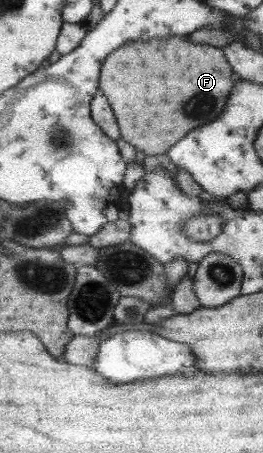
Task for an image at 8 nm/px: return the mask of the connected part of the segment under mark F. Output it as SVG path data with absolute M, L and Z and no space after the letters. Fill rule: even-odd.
M164 36L141 42L127 42L125 46L111 52L102 66L98 88L103 90L105 98L109 100L115 112L123 140L131 142L131 146L135 146L137 151L141 150L149 156L166 154L187 132L215 120L224 111L229 94L236 83L236 76L227 62L223 48L193 43L190 37L185 38L185 36Z

